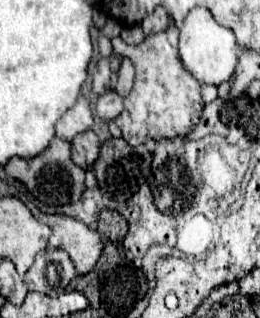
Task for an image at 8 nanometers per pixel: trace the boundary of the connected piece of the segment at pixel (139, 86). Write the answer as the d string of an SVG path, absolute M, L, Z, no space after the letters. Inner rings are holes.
M172 26L160 34L152 34L140 44L122 44L120 38L112 40L114 52L132 60L136 78L128 98L124 98L124 110L114 120L122 130L122 138L132 144L144 144L146 140L162 140L174 136L186 136L200 120L204 108L200 100L200 82L184 70L178 58L178 28Z

